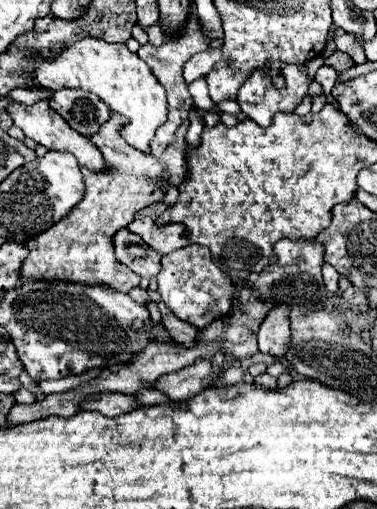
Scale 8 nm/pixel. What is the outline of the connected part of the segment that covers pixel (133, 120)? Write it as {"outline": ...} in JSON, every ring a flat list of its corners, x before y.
{"outline":[[84,37,72,45,60,49,54,57,42,57,40,53,32,55,36,81,46,89,62,87,80,87,96,93,106,101,112,111,128,117,128,125,122,129,122,137,136,149,148,151,148,143,154,137,158,125,166,121,166,91,152,75,150,67,124,43,108,43,96,37]]}

